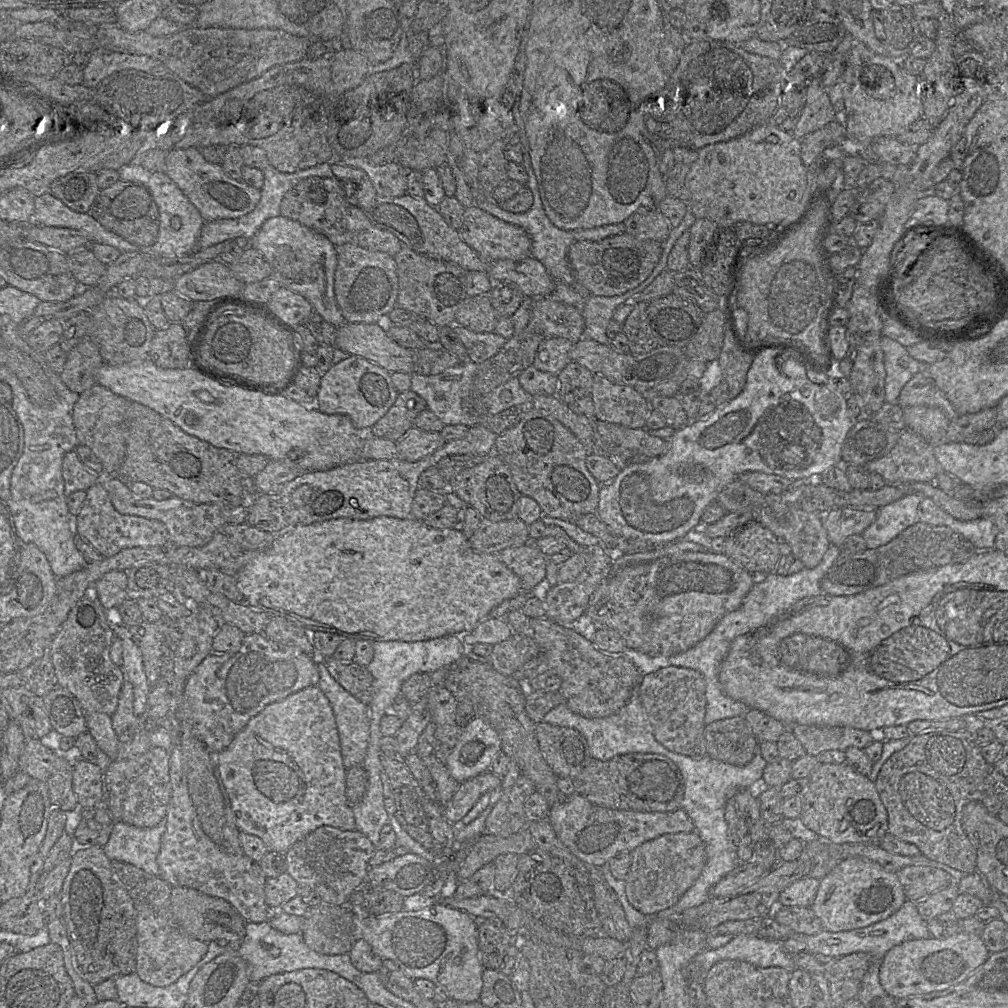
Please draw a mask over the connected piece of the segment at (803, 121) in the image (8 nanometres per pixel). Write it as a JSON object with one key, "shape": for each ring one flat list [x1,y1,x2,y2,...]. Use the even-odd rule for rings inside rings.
{"shape":[[820,77,807,82,806,105,792,134,797,139,822,129,827,124,838,120,825,87]]}

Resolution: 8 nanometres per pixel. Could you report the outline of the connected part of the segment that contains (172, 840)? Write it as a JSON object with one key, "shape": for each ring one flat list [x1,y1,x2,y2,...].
{"shape":[[181,745,172,746,170,782,172,795,166,815,166,829,161,839,157,864,160,878,172,887,189,887,230,903,247,921,269,921,272,910,265,902,266,876,259,863,246,855,232,856,221,851,203,831,188,790]]}

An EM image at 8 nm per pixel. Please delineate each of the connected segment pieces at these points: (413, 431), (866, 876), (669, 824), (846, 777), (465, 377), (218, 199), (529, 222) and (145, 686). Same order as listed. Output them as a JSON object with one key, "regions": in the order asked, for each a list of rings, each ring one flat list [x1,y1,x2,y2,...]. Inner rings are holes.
{"regions":[[[412,427,396,441,396,447,400,460,416,462,434,453,446,442,439,432,427,432]],[[863,857,842,860,820,880,811,909,820,919,825,931,838,932,864,928,884,920,906,901,897,874]],[[579,794,562,798,550,806,547,820,561,843,584,864,606,867,616,854,631,852,642,843,667,833,693,832,694,824,685,810,636,812,597,806]],[[846,763,817,765,802,796,800,818,819,838,836,844,879,845,888,832,888,814,875,784]],[[472,361,461,362,454,367,445,369,436,375,411,374,410,390,422,397,431,410,444,425,466,425,468,427,484,423,483,418,472,416,462,407,462,399,471,395,473,390,474,376,478,368,478,363]],[[196,147,167,152,165,164,165,174,196,207,204,222,242,217,253,211,260,201,259,189,245,184,242,180,231,179,220,164,208,163]],[[530,152,524,153,524,161,521,164,528,174,528,180,526,183,526,187,530,189,533,195,533,204,531,208,523,213,513,213,502,209,500,206,490,203,488,201,483,202,474,202,474,206,484,210,485,212,503,220,507,223,514,224,516,226,521,227,525,230,531,240,530,247,530,257,533,257,540,261,547,272,551,275,554,280,561,279,565,284,569,285,573,288,579,295,581,295,586,300,591,296,589,290,587,290,584,286,577,283,575,277,573,275,572,269,569,265,567,254,570,245,577,241,599,241,604,238,615,236,625,231,624,222,616,223,616,224,608,224,602,225,589,229,574,229,574,230,563,230,556,227,547,217,543,205,541,202,537,180,531,165,531,158,529,155]],[[110,621,109,624,115,637,122,641,123,664,121,668,125,675,125,680,129,681,133,687,133,712,136,716,141,716,146,709,148,696,151,691,145,674,141,651,126,626,123,624,112,624]]]}

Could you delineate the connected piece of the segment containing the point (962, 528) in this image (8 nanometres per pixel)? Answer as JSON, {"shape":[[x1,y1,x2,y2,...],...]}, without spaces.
{"shape":[[949,517,946,526,969,540,978,551,994,549,997,527,988,519,960,521]]}

